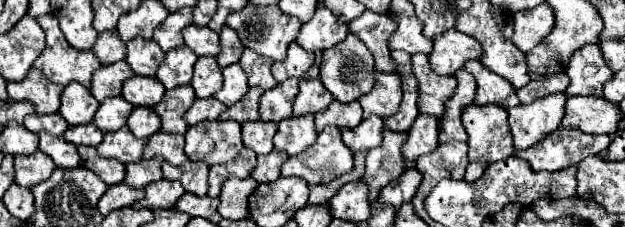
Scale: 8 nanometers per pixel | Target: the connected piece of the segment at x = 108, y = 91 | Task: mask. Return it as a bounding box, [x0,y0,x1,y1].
[90,60,132,102]

